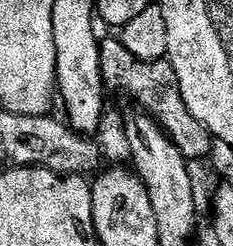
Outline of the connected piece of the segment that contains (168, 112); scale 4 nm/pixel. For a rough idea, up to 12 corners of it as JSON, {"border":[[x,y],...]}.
{"border":[[120,37],[100,42],[102,80],[154,118],[186,160],[213,133],[183,104],[167,60],[144,62]]}

